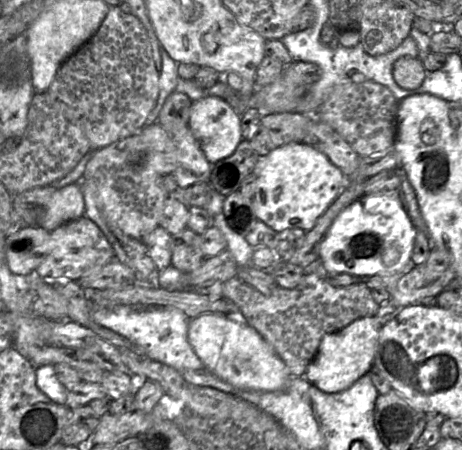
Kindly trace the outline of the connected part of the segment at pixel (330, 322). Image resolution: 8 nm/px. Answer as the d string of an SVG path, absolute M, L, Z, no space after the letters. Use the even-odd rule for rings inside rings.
M307 272L296 287L277 286L270 295L264 295L238 276L222 282L221 290L222 297L235 305L245 322L271 346L292 376L304 376L323 336L339 331L359 318L375 316L379 308L370 288L334 286Z

